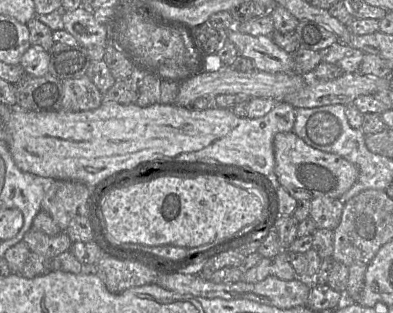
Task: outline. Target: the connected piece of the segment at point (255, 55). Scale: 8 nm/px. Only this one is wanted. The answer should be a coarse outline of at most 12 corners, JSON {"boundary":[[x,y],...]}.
{"boundary":[[234,27],[224,39],[256,70],[295,72],[292,54],[270,36]]}

